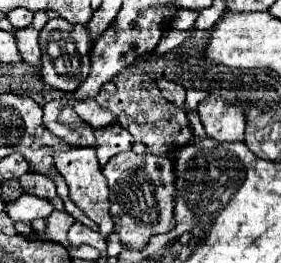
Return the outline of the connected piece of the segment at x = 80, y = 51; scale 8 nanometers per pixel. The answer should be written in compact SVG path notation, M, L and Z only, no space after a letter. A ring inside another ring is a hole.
M52 18L46 22L46 26L40 30L40 48L42 48L42 80L64 92L74 92L90 72L90 38L84 26L80 24L68 24L68 20L62 18ZM56 42L60 46L60 70L54 66L54 58L48 54L48 44Z

